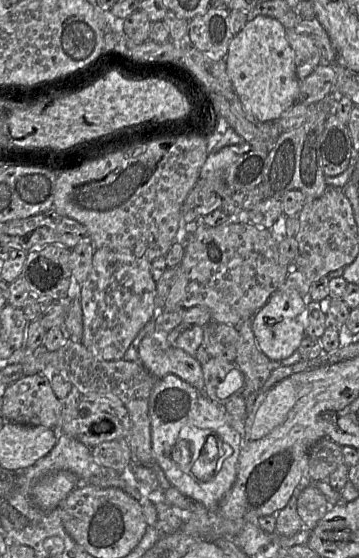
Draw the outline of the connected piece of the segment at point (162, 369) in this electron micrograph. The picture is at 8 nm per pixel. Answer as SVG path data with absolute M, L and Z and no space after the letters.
M156 328L153 335L144 337L138 348L139 362L155 379L174 374L204 392L202 365L184 350L168 347L164 336Z

